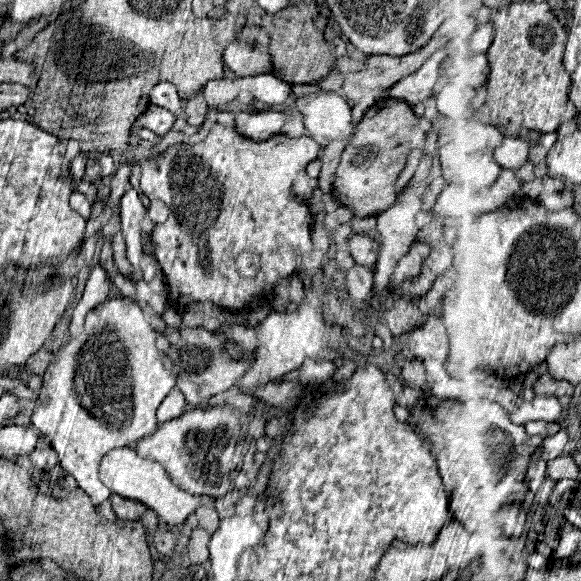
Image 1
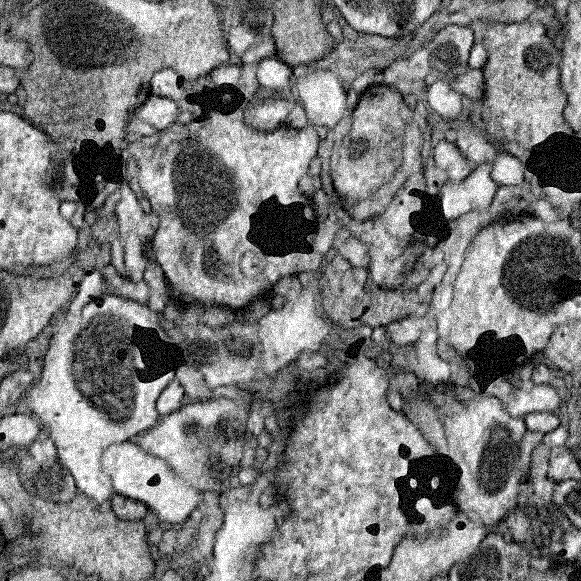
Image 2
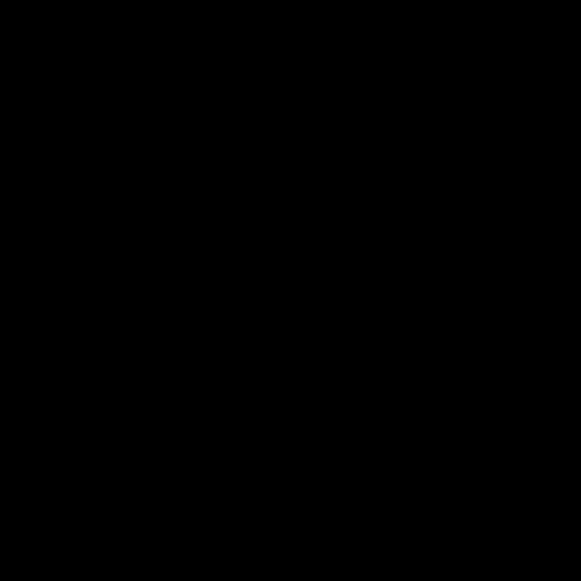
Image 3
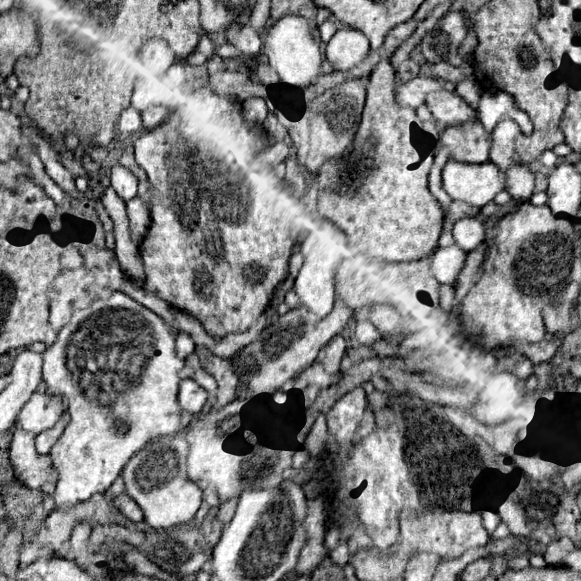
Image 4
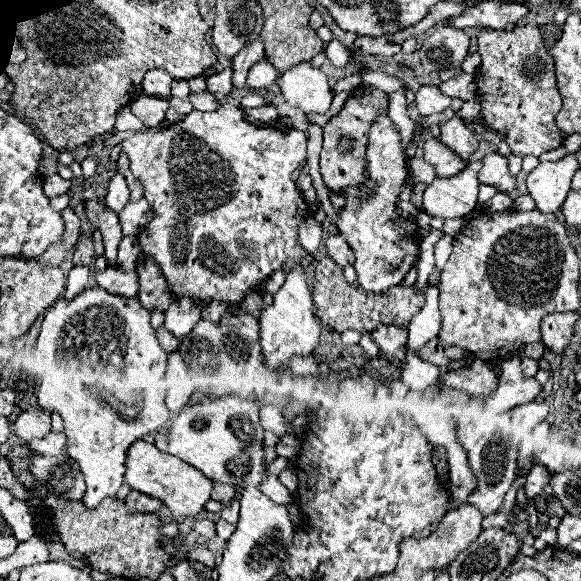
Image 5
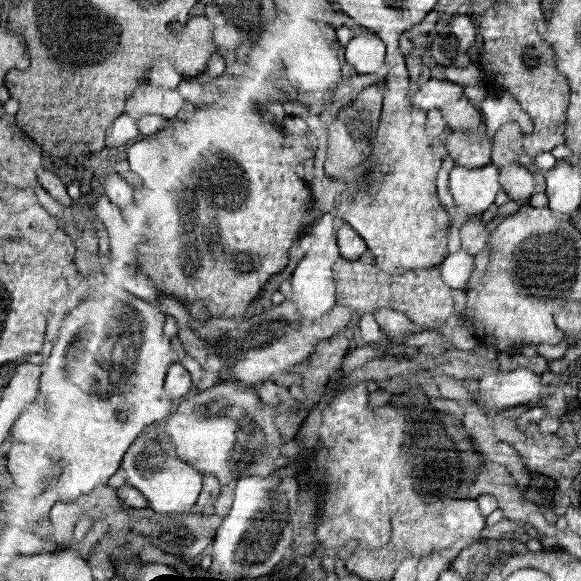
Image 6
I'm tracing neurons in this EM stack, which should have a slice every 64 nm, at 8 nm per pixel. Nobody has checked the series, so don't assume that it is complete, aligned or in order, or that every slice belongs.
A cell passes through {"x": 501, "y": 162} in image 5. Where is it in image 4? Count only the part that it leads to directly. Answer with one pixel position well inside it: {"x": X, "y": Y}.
{"x": 520, "y": 178}

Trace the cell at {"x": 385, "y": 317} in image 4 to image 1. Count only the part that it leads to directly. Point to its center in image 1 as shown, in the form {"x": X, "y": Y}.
{"x": 432, "y": 343}

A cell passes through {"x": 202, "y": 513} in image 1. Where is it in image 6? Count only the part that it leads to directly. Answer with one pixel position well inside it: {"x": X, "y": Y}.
{"x": 210, "y": 483}

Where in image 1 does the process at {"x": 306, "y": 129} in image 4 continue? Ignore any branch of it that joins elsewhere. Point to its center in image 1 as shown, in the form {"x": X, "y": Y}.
{"x": 389, "y": 134}

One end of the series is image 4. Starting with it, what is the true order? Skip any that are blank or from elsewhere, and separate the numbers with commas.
4, 6, 5, 2, 1

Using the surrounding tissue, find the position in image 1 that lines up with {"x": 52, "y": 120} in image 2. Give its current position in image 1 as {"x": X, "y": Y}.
{"x": 61, "y": 126}

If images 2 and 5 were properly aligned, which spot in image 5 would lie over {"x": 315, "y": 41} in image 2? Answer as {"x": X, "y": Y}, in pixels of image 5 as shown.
{"x": 304, "y": 43}

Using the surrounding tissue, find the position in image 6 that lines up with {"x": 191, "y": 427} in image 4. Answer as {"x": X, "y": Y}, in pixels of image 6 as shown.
{"x": 181, "y": 410}

